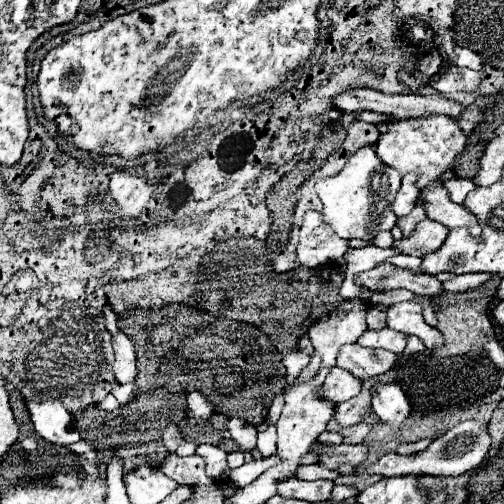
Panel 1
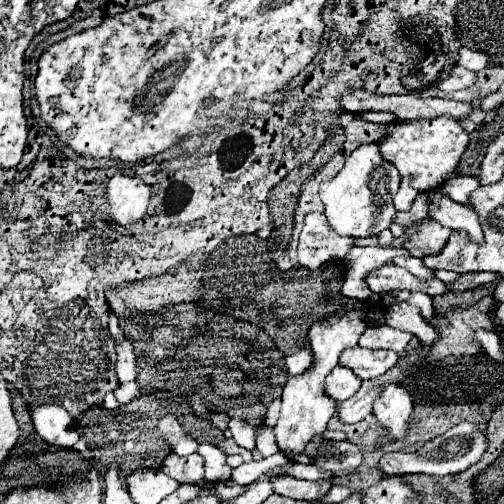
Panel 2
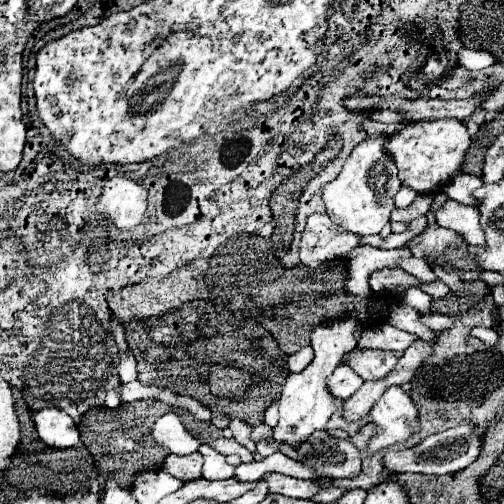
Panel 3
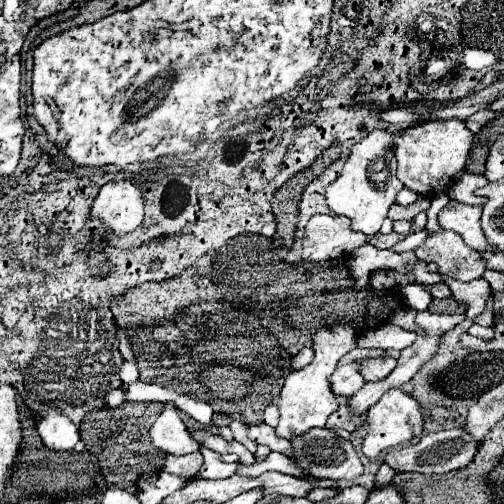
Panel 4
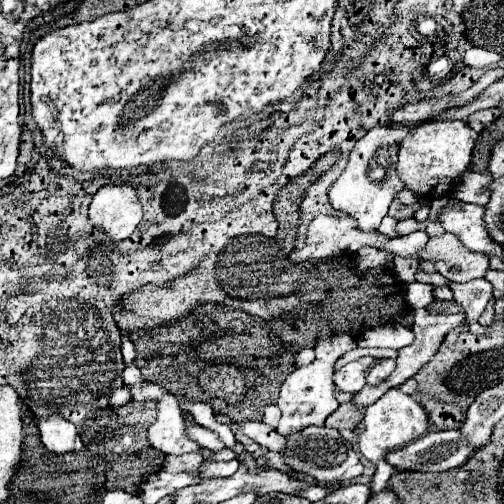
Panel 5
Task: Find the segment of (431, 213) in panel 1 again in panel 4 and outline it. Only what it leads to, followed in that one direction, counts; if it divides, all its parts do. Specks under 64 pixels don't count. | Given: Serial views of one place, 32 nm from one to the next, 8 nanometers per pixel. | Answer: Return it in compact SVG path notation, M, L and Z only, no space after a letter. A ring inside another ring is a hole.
M450 200L440 212L438 212L438 224L446 230L458 232L464 242L474 250L488 250L490 244L486 242L484 230L480 226L480 206L468 206L460 204L456 200Z

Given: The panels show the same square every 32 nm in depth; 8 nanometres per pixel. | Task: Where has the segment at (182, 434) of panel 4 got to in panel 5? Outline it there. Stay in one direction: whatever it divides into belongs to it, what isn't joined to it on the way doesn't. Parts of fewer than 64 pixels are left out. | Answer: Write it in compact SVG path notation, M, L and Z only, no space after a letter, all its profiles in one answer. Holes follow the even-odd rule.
M166 396L156 402L158 420L150 426L150 444L164 454L188 454L200 450L200 446L186 436L182 410L174 396Z

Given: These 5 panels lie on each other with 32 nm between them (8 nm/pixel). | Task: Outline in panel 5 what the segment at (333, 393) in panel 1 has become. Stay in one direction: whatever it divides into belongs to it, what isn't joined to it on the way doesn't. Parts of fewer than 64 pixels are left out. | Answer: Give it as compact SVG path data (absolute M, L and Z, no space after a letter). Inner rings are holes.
M366 356L366 358L354 360L354 362L344 364L342 368L338 368L334 372L334 386L336 386L336 390L338 392L346 392L346 394L358 392L366 384L366 370L374 364L374 360L376 358Z

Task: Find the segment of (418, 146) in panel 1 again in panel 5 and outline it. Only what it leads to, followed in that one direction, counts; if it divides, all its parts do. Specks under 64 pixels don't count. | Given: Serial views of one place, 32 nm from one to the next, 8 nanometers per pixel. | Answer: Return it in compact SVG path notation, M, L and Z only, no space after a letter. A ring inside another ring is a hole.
M434 120L422 122L412 128L398 148L398 176L408 190L416 192L420 198L434 200L436 196L450 194L452 184L468 170L472 148L476 142L476 132L468 128L462 120Z

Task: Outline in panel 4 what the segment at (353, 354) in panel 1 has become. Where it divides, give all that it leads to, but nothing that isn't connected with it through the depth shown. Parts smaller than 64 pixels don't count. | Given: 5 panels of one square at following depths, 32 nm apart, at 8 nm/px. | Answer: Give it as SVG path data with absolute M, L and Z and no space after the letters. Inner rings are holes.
M378 356L378 358L360 358L360 374L364 376L366 382L378 382L382 378L386 378L394 366L396 366L396 358L384 358L384 356Z

